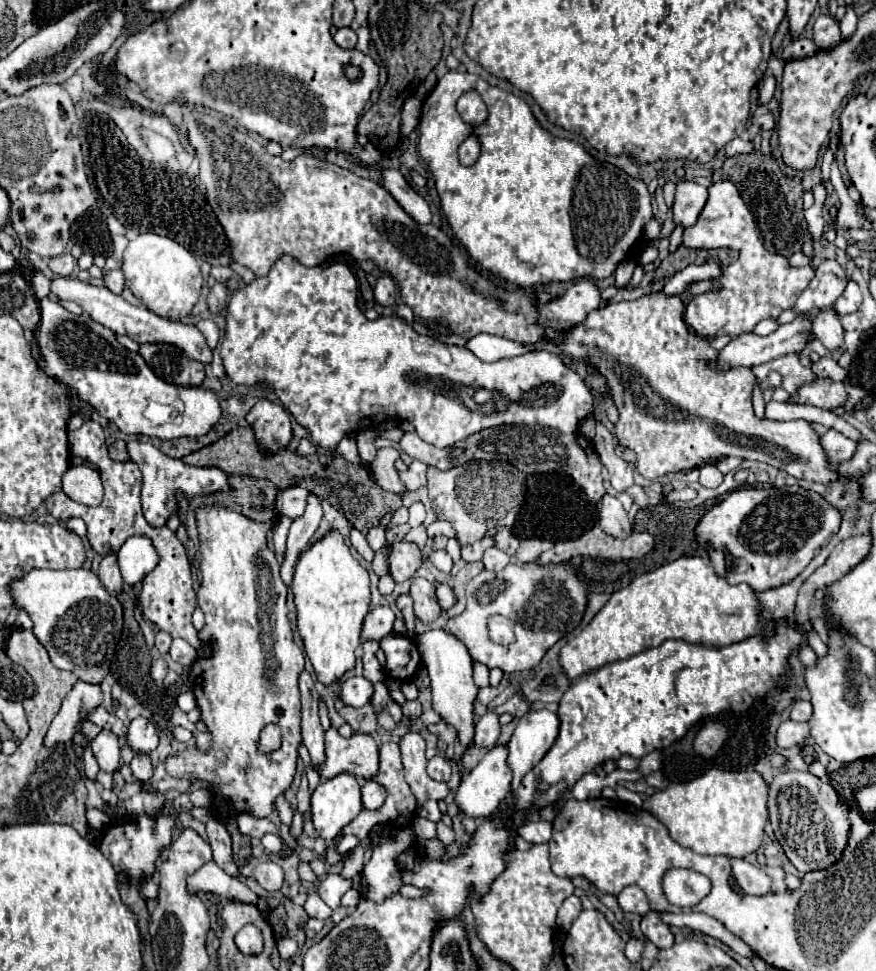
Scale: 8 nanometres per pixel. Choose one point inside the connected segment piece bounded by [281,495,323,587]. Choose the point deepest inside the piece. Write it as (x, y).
(302, 529)

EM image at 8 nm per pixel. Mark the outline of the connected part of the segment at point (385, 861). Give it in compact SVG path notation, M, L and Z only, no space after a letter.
M399 829L395 839L379 839L377 847L373 849L371 861L363 867L363 895L375 903L395 893L403 897L419 897L423 891L411 885L403 885L399 881L401 869L395 865L395 857L413 847L411 829Z

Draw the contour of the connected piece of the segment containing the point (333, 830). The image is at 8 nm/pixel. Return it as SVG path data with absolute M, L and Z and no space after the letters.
M339 773L333 779L321 781L311 795L313 825L325 841L333 841L361 809L359 783L349 773Z

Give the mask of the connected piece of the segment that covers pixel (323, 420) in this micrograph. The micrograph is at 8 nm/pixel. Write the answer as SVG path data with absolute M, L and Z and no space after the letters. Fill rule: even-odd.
M283 257L283 259L279 259L279 263L275 263L275 267L265 277L257 277L253 283L239 289L227 307L227 327L225 327L225 339L221 343L221 359L223 357L225 357L225 371L231 381L235 381L237 385L251 385L253 381L269 383L275 389L281 403L287 407L287 411L295 417L295 421L301 427L305 427L311 433L313 443L323 449L335 449L339 445L339 441L343 439L343 435L357 433L363 429L375 429L385 419L407 419L415 425L415 431L423 441L427 441L435 447L451 447L453 443L457 443L481 429L497 427L497 425L547 425L547 427L559 429L561 433L575 433L579 429L579 423L591 413L591 393L587 391L581 377L573 369L565 367L561 357L557 357L557 355L551 355L547 351L531 351L531 353L523 353L519 357L485 363L485 361L479 361L465 347L445 345L431 337L423 337L423 335L415 333L415 329L399 317L379 317L379 321L365 319L365 315L357 307L357 279L349 271L349 267L343 263L333 263L329 267L321 267L321 265L303 267L295 259ZM475 391L499 391L499 393L491 393L491 399L487 403L477 403L473 399Z

